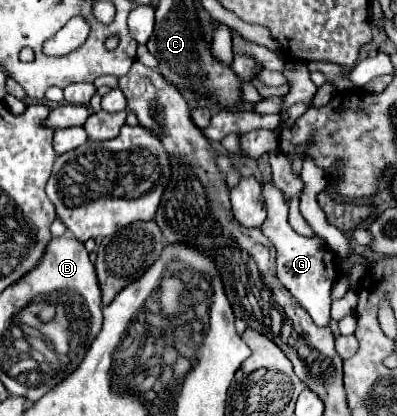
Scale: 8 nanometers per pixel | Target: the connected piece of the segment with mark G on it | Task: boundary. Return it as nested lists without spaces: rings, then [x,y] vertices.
[[[274,181],[262,183],[262,195],[268,209],[268,217],[262,223],[262,233],[270,239],[270,243],[276,247],[276,277],[278,281],[290,291],[290,295],[296,299],[296,303],[308,311],[312,321],[320,327],[328,325],[330,321],[330,303],[332,303],[332,287],[334,279],[338,279],[340,271],[340,257],[328,251],[328,245],[322,237],[302,237],[292,231],[288,225],[288,205],[284,203],[284,197],[280,189],[276,189]]]

